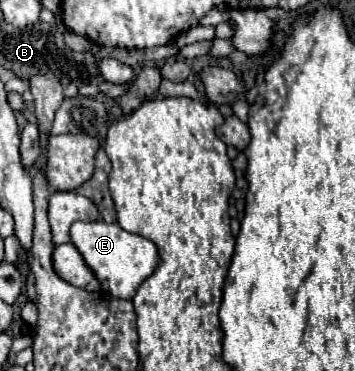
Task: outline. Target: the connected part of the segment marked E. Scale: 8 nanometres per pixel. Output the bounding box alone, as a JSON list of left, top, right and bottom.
[70,220,160,300]

